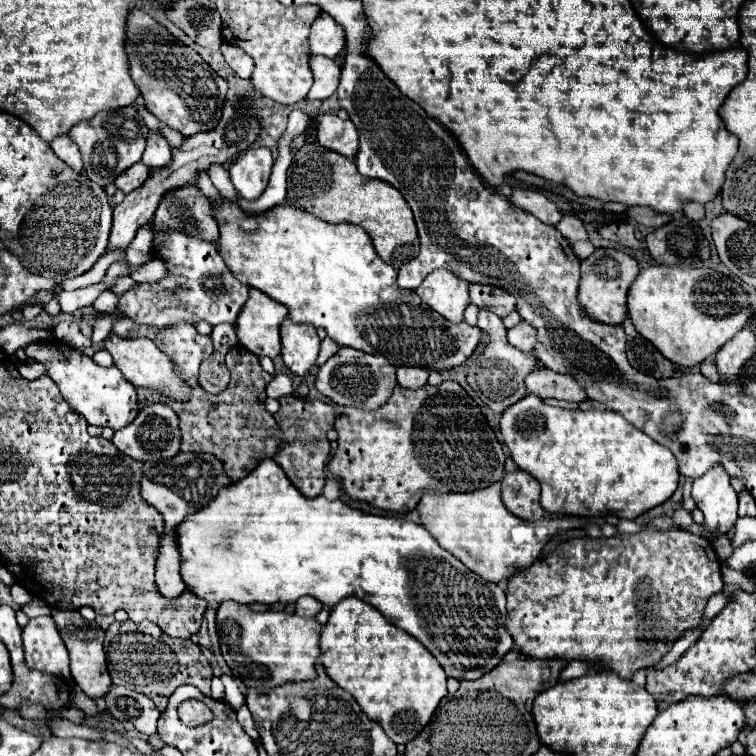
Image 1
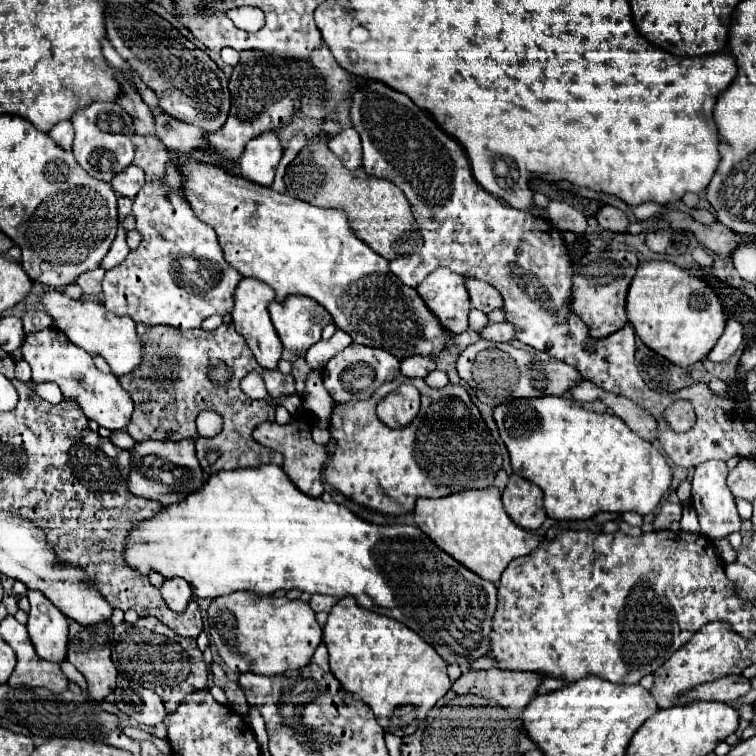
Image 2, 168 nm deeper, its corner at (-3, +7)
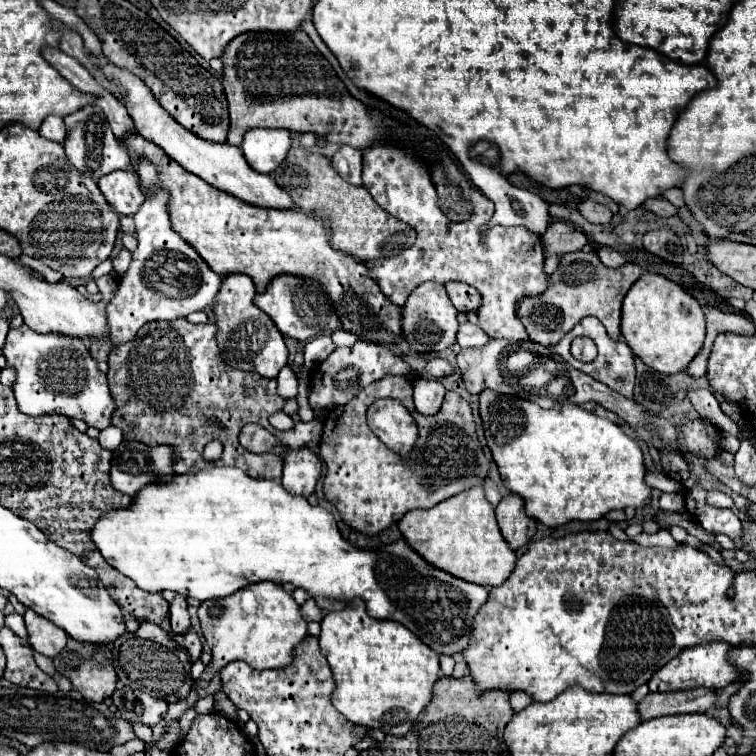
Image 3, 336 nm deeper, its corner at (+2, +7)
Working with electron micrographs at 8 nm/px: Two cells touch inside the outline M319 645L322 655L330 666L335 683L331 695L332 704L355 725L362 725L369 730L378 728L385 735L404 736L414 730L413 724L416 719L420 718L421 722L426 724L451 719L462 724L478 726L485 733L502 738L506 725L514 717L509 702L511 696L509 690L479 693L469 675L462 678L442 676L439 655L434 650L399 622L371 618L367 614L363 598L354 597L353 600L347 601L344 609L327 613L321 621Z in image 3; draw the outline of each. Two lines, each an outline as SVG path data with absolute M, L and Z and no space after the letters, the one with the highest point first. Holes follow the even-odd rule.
M354 597L340 611L327 613L321 621L319 645L330 666L335 687L331 701L335 708L355 725L381 730L385 735L404 736L430 703L432 690L442 677L439 655L416 637L411 630L394 620L377 620L367 614L363 598Z
M451 675L450 677L442 676L434 684L430 703L421 713L420 719L421 722L426 724L451 719L451 721L462 722L462 724L478 726L485 733L502 738L506 725L514 717L509 702L510 696L511 692L509 690L492 690L479 693L469 675L462 678L454 678Z

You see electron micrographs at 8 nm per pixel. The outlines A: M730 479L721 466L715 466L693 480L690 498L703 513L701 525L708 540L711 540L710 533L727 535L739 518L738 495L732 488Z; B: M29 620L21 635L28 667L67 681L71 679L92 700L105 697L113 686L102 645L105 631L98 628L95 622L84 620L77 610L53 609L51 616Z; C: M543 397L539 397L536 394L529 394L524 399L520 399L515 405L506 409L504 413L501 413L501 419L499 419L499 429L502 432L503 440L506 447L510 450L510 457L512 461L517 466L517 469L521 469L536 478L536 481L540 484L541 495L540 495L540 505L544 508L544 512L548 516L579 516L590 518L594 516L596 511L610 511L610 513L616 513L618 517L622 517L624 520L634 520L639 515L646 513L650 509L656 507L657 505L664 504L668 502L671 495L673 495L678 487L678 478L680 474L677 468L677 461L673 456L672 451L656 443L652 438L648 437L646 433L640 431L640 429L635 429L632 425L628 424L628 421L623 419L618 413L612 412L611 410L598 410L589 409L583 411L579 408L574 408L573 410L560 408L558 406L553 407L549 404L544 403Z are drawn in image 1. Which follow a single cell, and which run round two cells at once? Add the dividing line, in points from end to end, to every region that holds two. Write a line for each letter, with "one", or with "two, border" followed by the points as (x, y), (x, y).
A: one
B: two, border (51, 615), (68, 654), (71, 678)
C: one

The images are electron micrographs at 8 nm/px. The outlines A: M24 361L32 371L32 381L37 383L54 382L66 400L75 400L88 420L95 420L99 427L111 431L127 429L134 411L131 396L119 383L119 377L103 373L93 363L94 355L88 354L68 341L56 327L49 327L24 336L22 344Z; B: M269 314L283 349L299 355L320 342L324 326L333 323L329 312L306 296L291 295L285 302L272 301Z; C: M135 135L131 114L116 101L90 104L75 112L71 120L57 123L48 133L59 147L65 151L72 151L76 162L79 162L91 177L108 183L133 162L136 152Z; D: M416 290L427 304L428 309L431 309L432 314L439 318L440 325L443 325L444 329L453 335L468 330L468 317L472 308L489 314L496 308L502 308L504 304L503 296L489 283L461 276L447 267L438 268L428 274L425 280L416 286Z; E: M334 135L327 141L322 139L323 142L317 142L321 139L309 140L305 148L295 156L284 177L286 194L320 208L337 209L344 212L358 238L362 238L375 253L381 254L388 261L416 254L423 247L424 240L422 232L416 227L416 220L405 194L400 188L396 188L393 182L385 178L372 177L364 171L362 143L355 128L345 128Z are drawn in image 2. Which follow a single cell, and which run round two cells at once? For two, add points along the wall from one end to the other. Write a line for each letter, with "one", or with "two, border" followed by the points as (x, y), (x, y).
A: one
B: one
C: two, border (70, 120), (73, 129), (72, 150)
D: two, border (466, 277), (464, 286), (472, 307)
E: two, border (327, 141), (327, 146), (348, 169), (361, 167)

